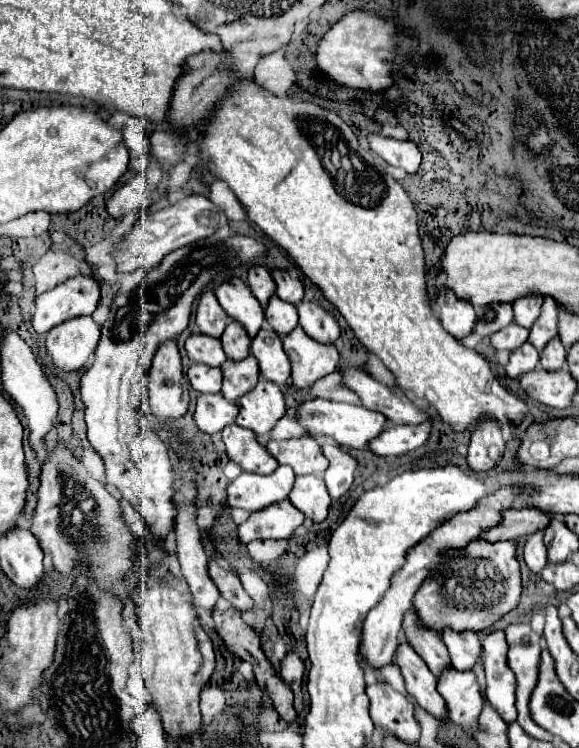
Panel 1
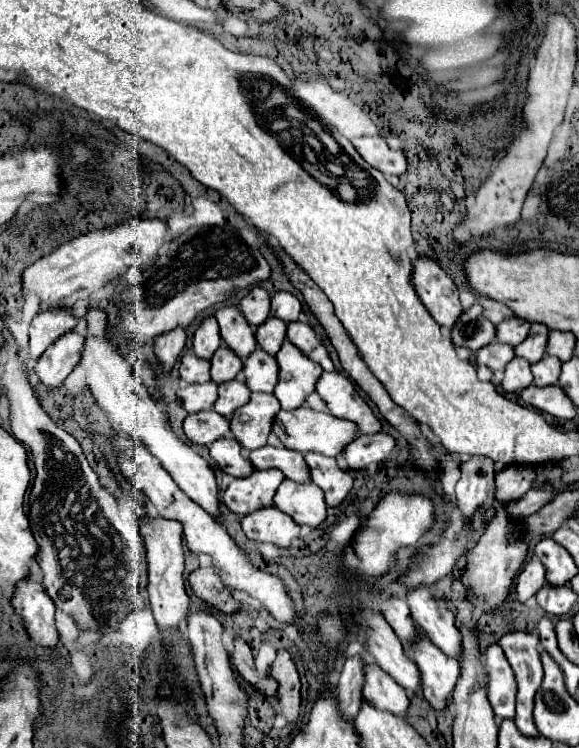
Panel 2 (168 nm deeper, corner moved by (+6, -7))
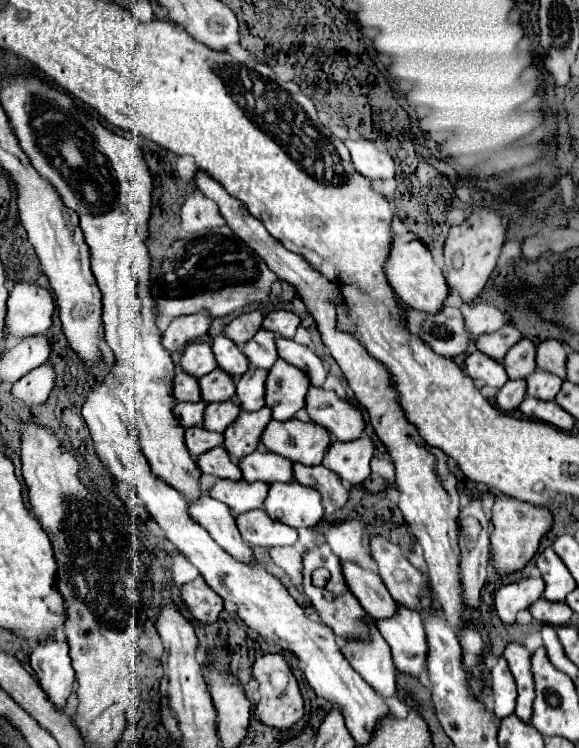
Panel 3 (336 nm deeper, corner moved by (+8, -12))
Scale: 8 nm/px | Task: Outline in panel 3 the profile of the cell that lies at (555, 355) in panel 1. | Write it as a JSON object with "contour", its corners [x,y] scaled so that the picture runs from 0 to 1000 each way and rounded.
{"contour":[[[924,495],[907,511],[910,511],[910,529],[921,529],[927,535],[955,535],[972,513],[965,503],[941,500],[934,495]]]}

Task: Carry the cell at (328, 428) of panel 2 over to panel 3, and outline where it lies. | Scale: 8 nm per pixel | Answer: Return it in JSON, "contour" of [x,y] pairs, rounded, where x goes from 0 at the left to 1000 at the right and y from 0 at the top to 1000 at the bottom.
{"contour":[[[523,545],[503,561],[468,561],[451,580],[451,594],[465,604],[492,610],[503,618],[520,618],[527,623],[554,620],[568,599],[568,580],[561,572],[547,572],[541,564],[520,561],[534,561]]]}

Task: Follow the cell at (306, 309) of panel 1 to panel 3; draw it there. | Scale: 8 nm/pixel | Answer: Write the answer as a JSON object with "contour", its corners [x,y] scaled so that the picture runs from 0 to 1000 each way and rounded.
{"contour":[[[478,452],[478,473],[482,479],[489,479],[496,487],[516,492],[520,497],[527,497],[534,503],[534,513],[537,516],[554,516],[561,511],[561,492],[551,481],[551,476],[534,468],[530,463],[513,460],[509,455],[492,455],[492,452]]]}

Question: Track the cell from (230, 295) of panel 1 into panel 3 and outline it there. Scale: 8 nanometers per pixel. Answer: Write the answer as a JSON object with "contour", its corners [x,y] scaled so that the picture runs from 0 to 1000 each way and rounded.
{"contour":[[[371,449],[368,460],[364,460],[364,468],[371,473],[375,492],[392,497],[402,505],[416,503],[430,492],[430,484],[423,481],[423,473],[389,449]]]}

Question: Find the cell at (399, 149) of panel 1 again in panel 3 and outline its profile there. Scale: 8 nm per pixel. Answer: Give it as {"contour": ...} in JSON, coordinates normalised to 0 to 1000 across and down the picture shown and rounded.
{"contour":[[[596,187],[606,203],[606,217],[617,233],[637,241],[668,241],[682,235],[682,219],[665,201],[655,201],[637,187]]]}

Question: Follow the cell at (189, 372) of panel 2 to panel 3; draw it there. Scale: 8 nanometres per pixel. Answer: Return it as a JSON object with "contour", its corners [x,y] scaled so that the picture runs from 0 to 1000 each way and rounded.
{"contour":[[[306,497],[299,508],[295,529],[306,537],[340,537],[344,535],[344,511],[333,503],[320,503],[320,497]]]}

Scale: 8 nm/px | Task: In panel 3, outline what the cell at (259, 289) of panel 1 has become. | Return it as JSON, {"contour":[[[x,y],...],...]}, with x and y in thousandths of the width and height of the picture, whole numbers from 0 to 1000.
{"contour":[[[437,414],[437,417],[430,417],[430,420],[416,420],[416,422],[409,422],[406,428],[399,428],[399,430],[389,436],[385,447],[389,447],[396,455],[402,455],[413,465],[420,465],[420,460],[423,460],[430,452],[437,452],[440,444],[451,439],[451,428],[454,428],[454,420],[451,420],[447,414]]]}

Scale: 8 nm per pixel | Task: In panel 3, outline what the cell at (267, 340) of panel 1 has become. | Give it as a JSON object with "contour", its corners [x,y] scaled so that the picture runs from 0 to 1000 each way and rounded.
{"contour":[[[430,492],[420,503],[406,508],[406,532],[423,551],[440,551],[458,543],[458,497],[444,492]]]}

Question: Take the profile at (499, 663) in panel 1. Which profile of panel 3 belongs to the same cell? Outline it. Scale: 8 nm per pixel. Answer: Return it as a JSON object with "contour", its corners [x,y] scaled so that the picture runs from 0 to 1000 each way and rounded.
{"contour":[[[862,880],[858,888],[848,893],[848,922],[851,922],[855,957],[872,960],[886,955],[889,936],[893,936],[893,917],[872,880]]]}

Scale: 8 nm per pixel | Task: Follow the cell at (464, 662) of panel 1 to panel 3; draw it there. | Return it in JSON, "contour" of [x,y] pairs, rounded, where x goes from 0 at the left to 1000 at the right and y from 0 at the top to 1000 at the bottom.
{"contour":[[[644,717],[637,722],[641,743],[655,757],[655,770],[661,773],[679,802],[734,821],[744,810],[744,789],[737,786],[734,770],[713,759],[713,754],[693,741],[693,735],[661,717]]]}

